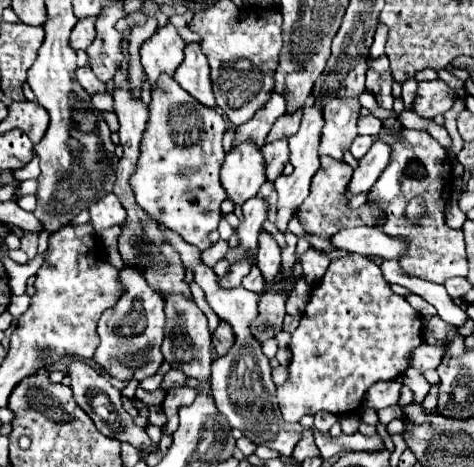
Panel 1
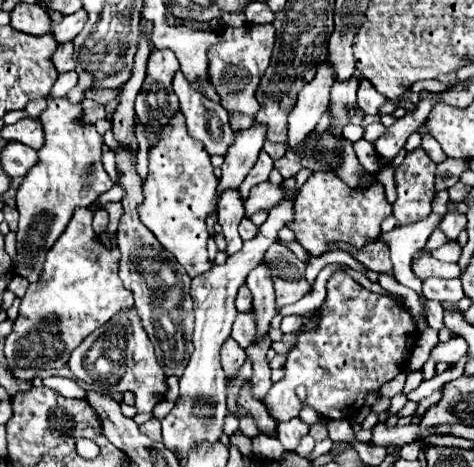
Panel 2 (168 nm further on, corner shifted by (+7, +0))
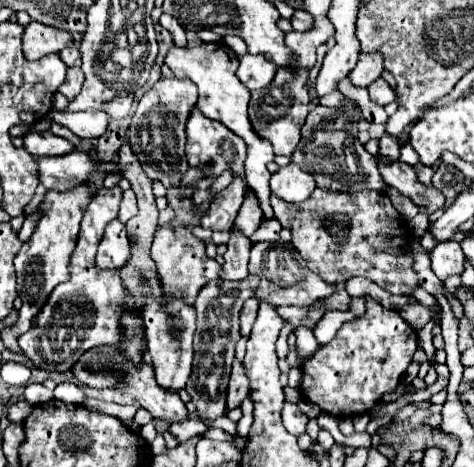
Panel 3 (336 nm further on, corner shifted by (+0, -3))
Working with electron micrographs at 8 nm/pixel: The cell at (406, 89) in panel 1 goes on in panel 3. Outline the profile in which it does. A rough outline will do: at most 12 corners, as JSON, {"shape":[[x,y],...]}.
{"shape":[[407,142],[400,148],[399,160],[415,166],[419,156]]}

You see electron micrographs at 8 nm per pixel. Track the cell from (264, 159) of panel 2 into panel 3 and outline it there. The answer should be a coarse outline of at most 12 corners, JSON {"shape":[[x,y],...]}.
{"shape":[[253,190],[245,194],[235,228],[251,236],[263,218]]}

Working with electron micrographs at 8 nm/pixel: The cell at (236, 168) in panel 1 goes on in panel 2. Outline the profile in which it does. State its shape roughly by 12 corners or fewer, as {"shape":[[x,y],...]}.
{"shape":[[236,189],[218,201],[218,221],[226,237],[226,255],[242,247],[238,223],[244,205]]}

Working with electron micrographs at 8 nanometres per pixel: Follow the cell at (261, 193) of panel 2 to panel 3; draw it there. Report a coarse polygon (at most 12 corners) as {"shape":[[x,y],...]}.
{"shape":[[287,164],[271,176],[271,192],[303,202],[315,190],[311,174]]}

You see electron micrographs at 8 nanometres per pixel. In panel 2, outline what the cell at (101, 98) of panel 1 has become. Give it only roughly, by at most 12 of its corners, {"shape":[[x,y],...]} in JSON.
{"shape":[[84,99],[80,115],[86,125],[106,117],[104,107]]}

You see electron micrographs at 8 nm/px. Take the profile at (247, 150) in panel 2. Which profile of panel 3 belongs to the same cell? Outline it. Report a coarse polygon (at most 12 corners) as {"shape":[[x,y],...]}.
{"shape":[[241,176],[213,198],[203,228],[231,230],[241,208]]}

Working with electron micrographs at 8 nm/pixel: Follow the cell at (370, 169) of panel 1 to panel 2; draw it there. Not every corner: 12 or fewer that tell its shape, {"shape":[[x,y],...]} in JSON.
{"shape":[[420,99],[374,143],[390,161],[418,131],[438,101]]}

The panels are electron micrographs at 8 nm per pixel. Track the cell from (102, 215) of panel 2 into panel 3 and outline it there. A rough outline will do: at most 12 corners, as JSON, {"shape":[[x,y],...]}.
{"shape":[[119,220],[107,224],[97,250],[97,268],[121,268],[129,238]]}

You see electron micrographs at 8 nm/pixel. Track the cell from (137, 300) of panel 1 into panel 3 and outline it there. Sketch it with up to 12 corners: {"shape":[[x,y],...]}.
{"shape":[[121,342],[91,348],[71,372],[85,386],[129,394],[153,418],[187,418],[179,394],[135,366]]}

